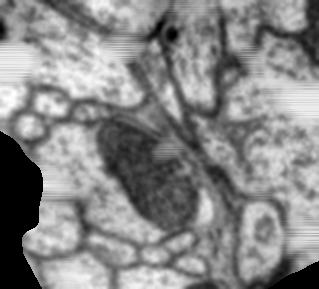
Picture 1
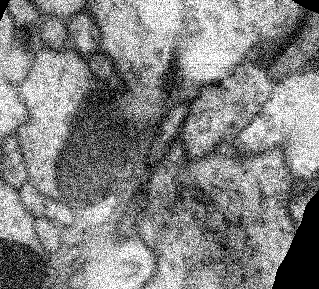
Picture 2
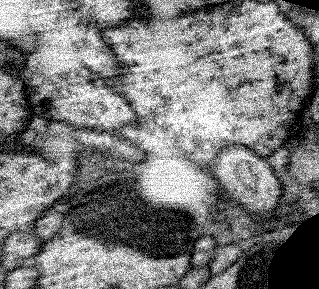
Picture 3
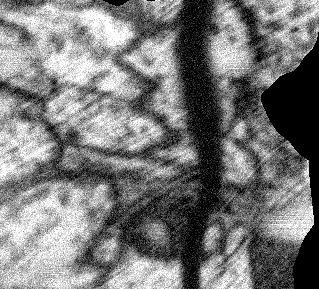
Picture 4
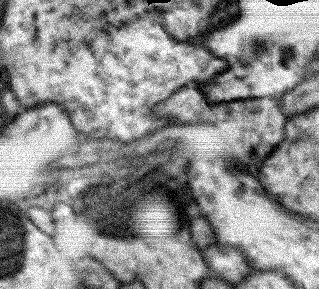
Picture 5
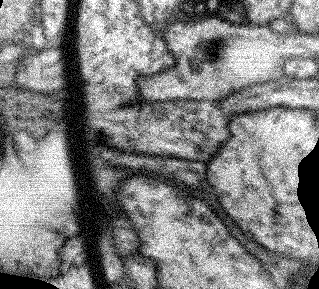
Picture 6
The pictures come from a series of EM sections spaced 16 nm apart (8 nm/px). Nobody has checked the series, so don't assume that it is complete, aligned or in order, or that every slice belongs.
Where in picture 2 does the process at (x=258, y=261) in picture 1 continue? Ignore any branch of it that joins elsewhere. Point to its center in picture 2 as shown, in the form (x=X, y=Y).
(x=124, y=268)

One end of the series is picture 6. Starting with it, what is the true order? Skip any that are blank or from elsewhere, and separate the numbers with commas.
6, 5, 4, 3, 2, 1

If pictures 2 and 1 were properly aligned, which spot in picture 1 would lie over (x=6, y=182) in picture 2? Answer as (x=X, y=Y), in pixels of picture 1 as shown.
(x=128, y=268)

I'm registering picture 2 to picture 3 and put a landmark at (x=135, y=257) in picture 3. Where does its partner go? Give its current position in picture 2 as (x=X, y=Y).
(x=56, y=144)

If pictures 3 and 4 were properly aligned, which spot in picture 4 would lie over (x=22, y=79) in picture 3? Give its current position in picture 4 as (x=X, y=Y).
(x=42, y=121)

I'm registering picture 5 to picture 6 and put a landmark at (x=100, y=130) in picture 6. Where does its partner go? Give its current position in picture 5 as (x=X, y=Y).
(x=165, y=115)

